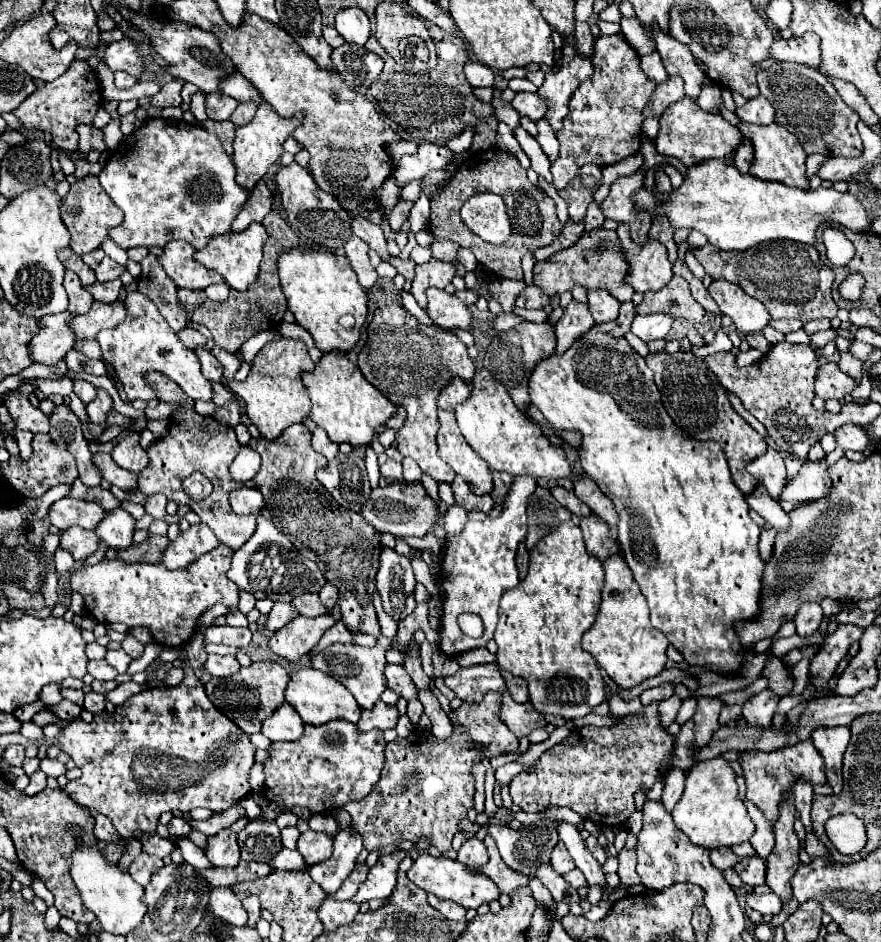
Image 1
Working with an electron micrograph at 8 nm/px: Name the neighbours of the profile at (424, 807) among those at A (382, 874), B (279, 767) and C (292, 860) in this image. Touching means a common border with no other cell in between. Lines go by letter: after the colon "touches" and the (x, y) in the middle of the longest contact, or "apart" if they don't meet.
A: touches (390, 854)
B: touches (375, 783)
C: apart

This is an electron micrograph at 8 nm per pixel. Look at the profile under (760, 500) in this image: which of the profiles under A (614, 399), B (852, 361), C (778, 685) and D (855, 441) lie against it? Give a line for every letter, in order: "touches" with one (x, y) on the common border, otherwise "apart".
A: touches (746, 502)
B: apart
C: apart
D: apart

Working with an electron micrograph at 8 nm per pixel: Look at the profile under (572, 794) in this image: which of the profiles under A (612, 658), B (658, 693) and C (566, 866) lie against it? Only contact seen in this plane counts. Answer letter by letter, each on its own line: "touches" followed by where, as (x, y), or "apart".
A: apart
B: touches (650, 703)
C: apart

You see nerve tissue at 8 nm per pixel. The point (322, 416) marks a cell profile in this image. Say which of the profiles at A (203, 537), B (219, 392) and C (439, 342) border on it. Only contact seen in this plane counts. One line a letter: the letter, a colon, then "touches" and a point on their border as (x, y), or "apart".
A: apart
B: apart
C: touches (373, 385)

